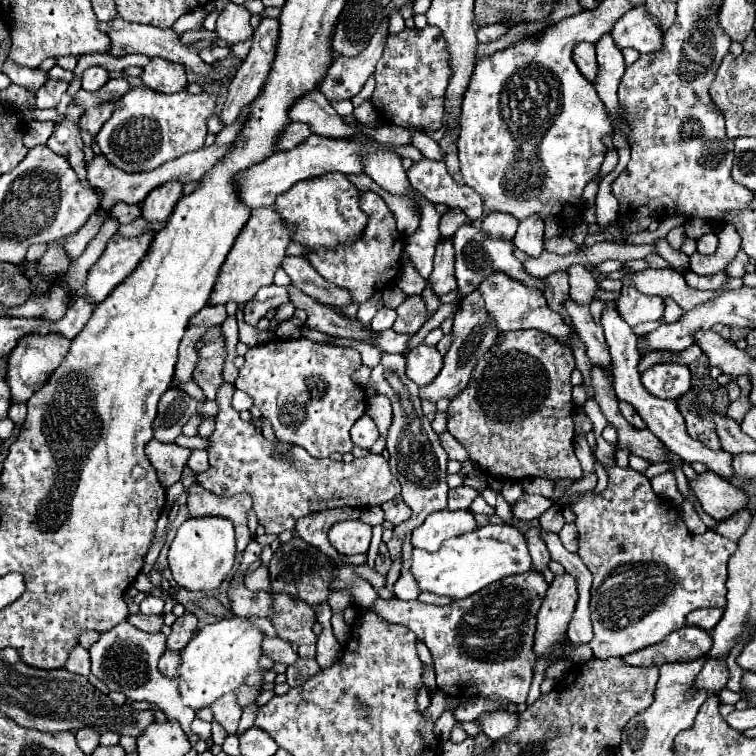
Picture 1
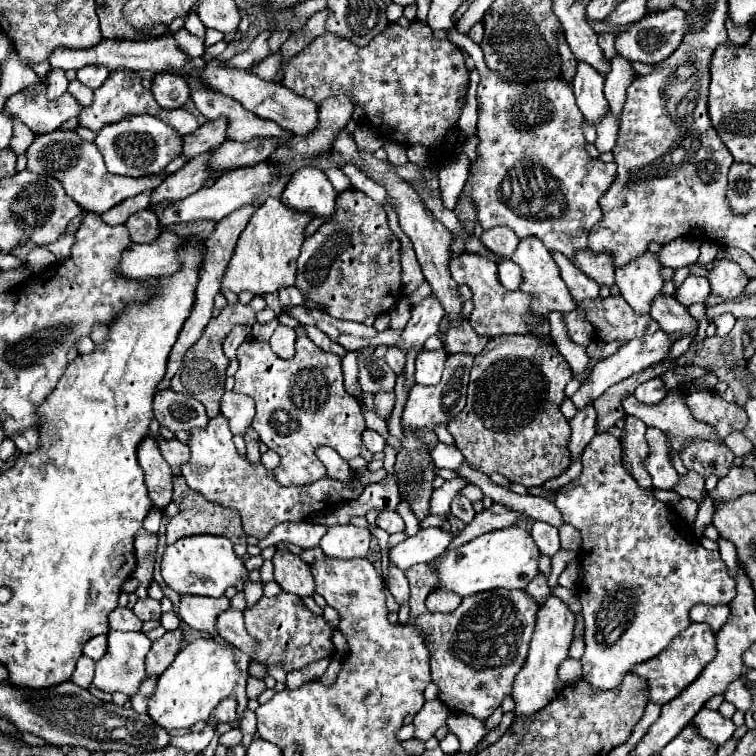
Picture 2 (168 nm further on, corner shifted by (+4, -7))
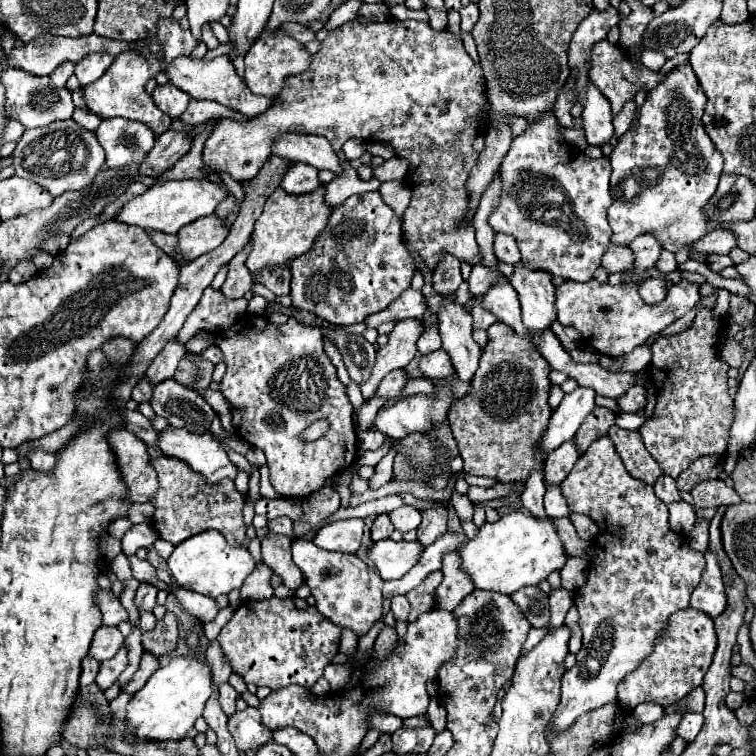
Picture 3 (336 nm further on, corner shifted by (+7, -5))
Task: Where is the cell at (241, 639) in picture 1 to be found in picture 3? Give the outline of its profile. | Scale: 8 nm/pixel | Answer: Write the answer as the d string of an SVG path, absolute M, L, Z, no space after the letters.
M175 655L169 665L157 669L143 689L133 693L125 725L137 741L181 741L193 723L203 715L205 701L211 695L211 675L193 655Z

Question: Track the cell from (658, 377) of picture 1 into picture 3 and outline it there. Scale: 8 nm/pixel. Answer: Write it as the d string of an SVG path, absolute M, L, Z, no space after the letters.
M633 385L629 391L625 391L621 395L621 399L615 399L617 407L621 413L635 413L639 409L645 407L645 387L641 385Z

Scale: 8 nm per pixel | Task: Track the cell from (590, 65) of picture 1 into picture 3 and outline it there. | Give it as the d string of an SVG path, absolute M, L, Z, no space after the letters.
M593 83L587 85L587 91L583 93L583 131L585 131L585 139L589 145L605 145L609 143L609 139L613 137L613 115L611 115L611 107L609 101L601 95L601 91L597 87L593 87Z

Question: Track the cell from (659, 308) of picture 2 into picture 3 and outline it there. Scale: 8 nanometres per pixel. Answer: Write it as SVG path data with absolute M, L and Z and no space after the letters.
M649 277L645 279L645 283L639 285L639 293L649 305L661 303L661 299L665 299L665 291L667 291L667 283L661 277Z

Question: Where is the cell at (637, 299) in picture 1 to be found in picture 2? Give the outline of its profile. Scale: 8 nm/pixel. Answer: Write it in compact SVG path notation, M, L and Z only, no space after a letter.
M646 251L642 257L630 261L624 267L616 269L616 285L624 297L624 301L638 315L646 315L654 297L662 289L660 263L654 253Z

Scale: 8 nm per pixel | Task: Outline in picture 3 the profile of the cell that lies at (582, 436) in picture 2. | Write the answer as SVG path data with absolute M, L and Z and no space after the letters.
M573 441L563 443L545 459L545 485L561 485L563 479L573 469L575 461L579 459L579 451Z

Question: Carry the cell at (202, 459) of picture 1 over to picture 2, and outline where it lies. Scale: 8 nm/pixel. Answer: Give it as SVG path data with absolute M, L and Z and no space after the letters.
M162 439L162 441L158 441L158 445L160 445L160 449L162 449L162 455L164 455L164 459L168 461L168 465L170 467L174 467L176 469L176 473L182 469L182 465L184 465L184 461L188 461L188 457L190 457L190 449L188 449L188 445L184 445L184 443L180 443L180 441L166 441L166 439Z

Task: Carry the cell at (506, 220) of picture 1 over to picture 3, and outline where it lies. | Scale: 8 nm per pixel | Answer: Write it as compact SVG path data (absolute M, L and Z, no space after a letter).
M505 233L495 235L495 255L497 261L517 265L519 263L519 251L517 251L517 241Z

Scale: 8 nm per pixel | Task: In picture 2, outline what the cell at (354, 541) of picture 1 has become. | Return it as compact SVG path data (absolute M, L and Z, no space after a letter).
M334 525L326 531L320 541L320 549L328 557L336 559L354 559L366 557L370 547L370 531L368 527L354 525Z

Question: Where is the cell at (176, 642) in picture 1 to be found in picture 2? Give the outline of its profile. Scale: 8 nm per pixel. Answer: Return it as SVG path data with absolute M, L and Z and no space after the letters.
M182 629L166 631L158 641L152 643L152 649L146 655L146 673L148 675L160 675L176 657L180 651L180 641L184 637Z

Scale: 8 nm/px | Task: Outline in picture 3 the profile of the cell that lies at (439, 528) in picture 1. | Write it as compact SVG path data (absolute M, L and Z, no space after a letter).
M383 539L373 543L369 559L375 563L383 581L401 579L421 557L423 549L417 541L391 541Z

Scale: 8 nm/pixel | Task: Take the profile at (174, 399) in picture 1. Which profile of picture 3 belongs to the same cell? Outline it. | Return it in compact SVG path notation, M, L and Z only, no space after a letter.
M173 379L153 387L151 407L173 427L187 427L197 435L201 435L201 431L209 431L211 421L215 419L215 411L199 393L179 385Z

